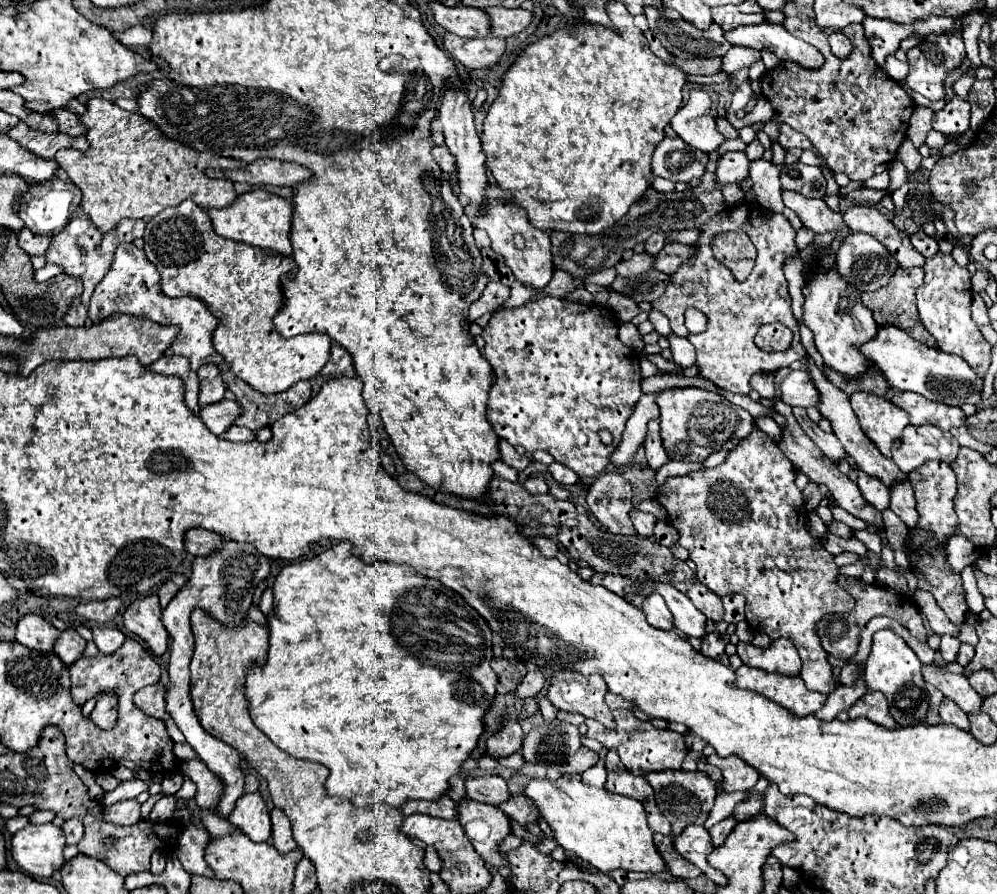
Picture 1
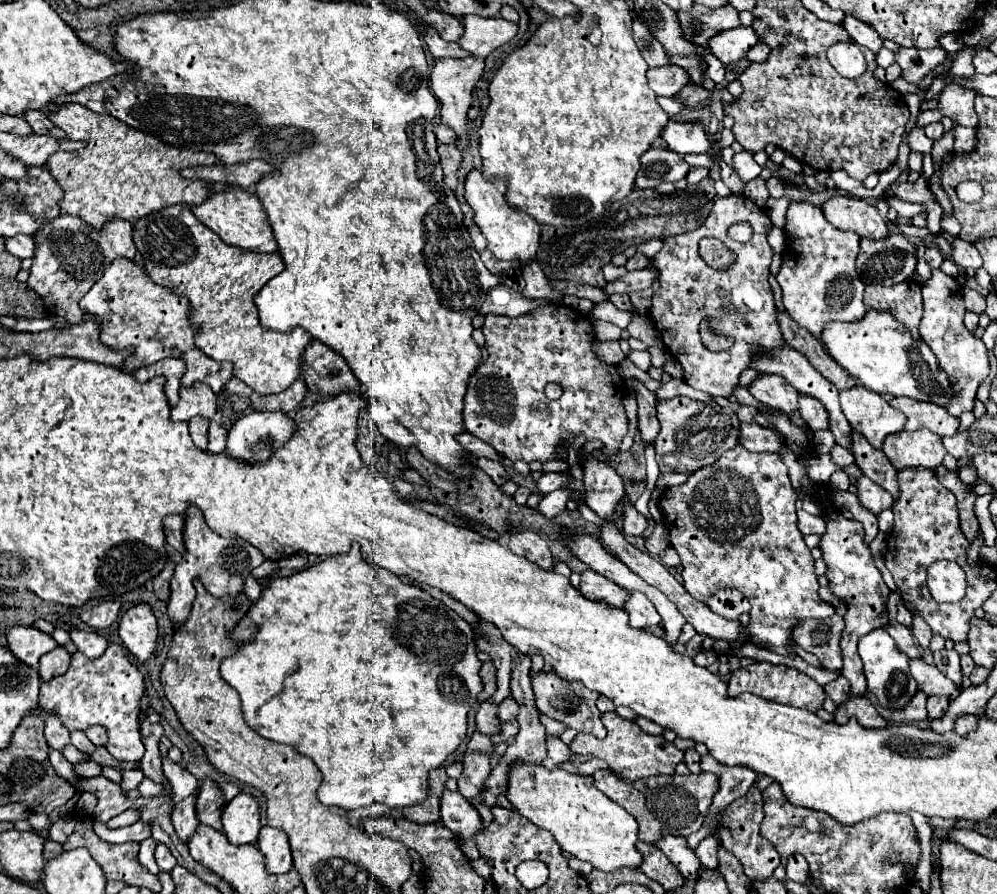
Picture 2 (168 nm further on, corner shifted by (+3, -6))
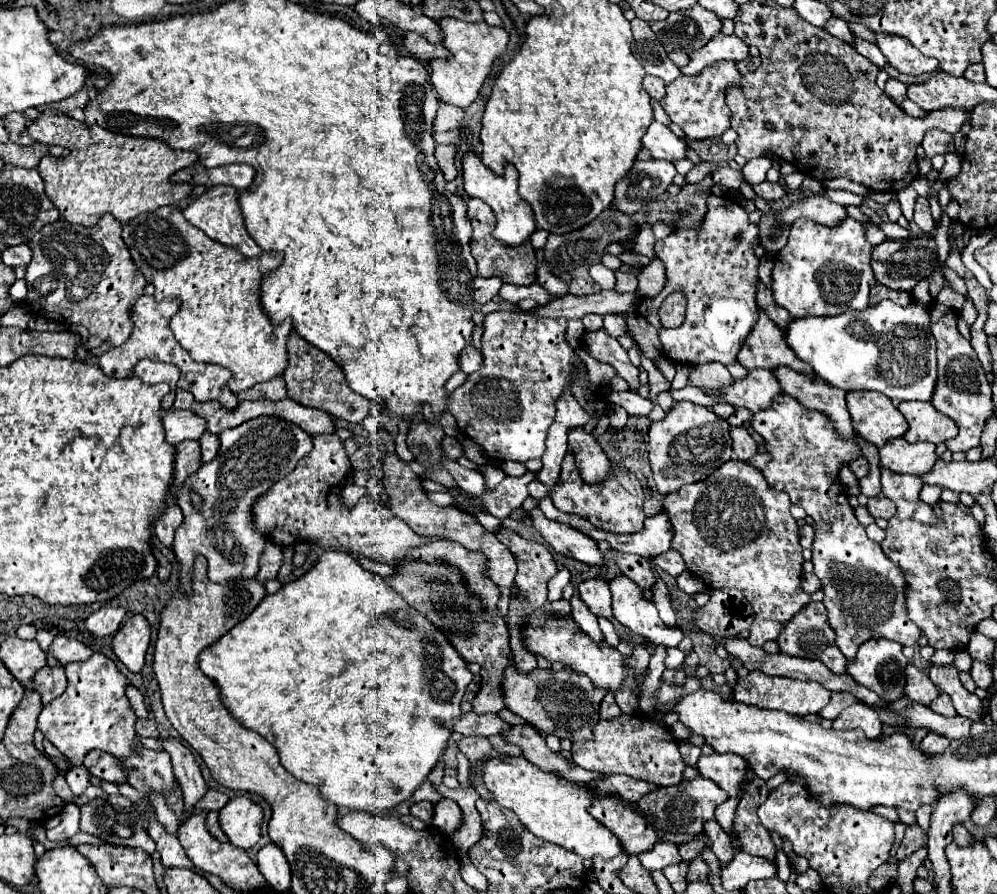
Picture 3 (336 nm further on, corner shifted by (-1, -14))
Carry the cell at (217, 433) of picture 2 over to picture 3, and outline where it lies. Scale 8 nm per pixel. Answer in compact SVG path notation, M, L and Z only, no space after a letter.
M209 431L199 439L199 443L201 443L201 451L203 451L203 461L207 463L207 461L211 461L215 455L217 455L217 451L219 451L219 437L217 435L211 435Z

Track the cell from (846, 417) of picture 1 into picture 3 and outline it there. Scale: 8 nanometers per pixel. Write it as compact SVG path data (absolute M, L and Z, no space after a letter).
M761 311L759 321L755 323L751 335L745 339L737 361L747 369L767 369L771 373L777 371L777 367L785 365L791 367L793 371L799 371L803 375L813 375L811 367L807 367L807 363L803 363L793 351L791 347L787 347L787 343L783 343L783 333L779 331L779 327L775 327L775 323L771 323L771 319L767 319L767 315Z

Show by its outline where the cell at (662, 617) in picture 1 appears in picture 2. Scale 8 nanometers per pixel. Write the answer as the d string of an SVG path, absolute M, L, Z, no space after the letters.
M639 591L629 593L629 597L623 605L623 611L627 611L627 615L629 615L629 625L637 627L637 629L645 629L645 627L657 625L661 621L653 603L645 595L639 595Z

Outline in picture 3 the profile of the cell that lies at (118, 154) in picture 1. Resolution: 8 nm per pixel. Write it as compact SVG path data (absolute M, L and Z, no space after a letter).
M49 109L29 125L29 135L45 145L71 149L67 157L43 157L37 167L45 181L47 197L69 223L93 227L105 213L111 213L117 221L131 221L139 213L155 211L163 205L179 205L193 191L193 185L171 183L169 177L179 167L199 163L199 155L175 151L165 141L111 133Z

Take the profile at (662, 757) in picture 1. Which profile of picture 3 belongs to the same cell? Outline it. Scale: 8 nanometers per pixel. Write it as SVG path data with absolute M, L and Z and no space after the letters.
M621 715L617 719L599 719L593 729L591 741L575 741L571 747L571 755L575 765L597 771L603 775L623 773L633 779L643 779L647 783L655 783L657 787L677 785L681 783L681 773L685 769L677 741L671 737L667 729L657 725L655 721L641 715Z

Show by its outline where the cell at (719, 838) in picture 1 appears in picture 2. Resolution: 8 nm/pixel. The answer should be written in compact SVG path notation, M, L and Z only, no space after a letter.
M709 835L699 843L699 847L695 849L695 855L699 857L701 867L707 867L707 869L717 867L717 847L719 847L719 843L721 841L715 835Z

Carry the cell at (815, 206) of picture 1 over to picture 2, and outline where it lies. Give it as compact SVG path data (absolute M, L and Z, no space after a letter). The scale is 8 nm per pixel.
M791 203L787 209L785 221L787 243L781 253L783 263L777 273L777 281L783 291L783 307L785 311L811 335L819 339L819 331L823 331L823 323L827 319L835 321L855 321L863 319L863 289L859 273L855 271L855 259L859 253L859 237L853 231L841 231L831 227L819 207L811 203Z

